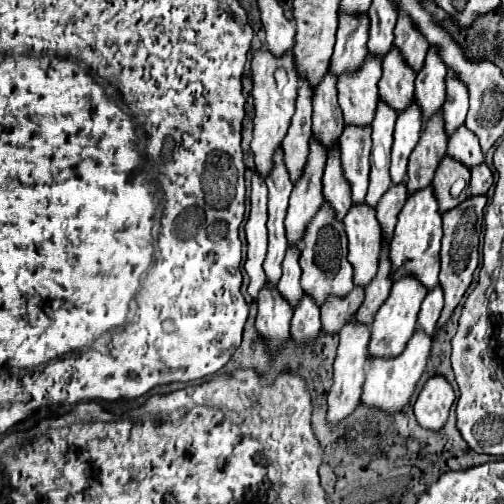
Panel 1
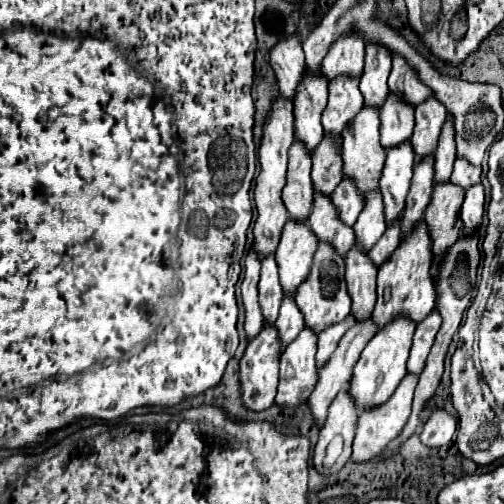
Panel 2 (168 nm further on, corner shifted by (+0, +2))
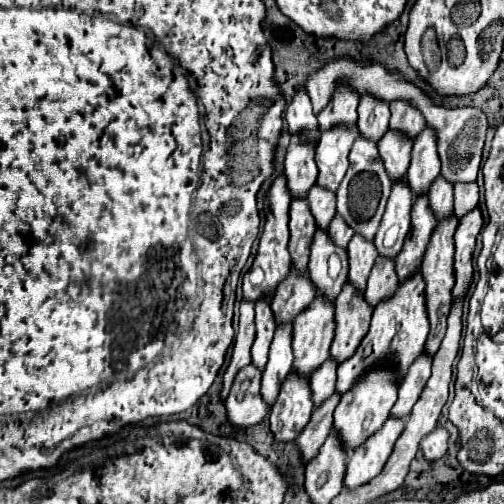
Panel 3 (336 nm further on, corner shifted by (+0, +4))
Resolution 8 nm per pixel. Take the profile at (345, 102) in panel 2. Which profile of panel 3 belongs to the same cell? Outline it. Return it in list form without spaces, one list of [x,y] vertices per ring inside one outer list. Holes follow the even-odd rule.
[[[339,124],[323,130],[321,140],[317,144],[315,162],[319,168],[317,182],[325,186],[327,190],[337,190],[339,182],[343,180],[343,174],[349,166],[349,150],[359,136],[357,124]]]

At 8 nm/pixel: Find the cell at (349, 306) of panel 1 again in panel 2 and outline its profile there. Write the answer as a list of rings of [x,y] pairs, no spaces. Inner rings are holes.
[[[347,316],[343,322],[339,324],[333,324],[331,328],[327,328],[325,332],[319,334],[319,342],[317,342],[317,354],[315,354],[315,362],[317,362],[317,368],[321,370],[323,364],[327,364],[327,360],[331,358],[331,352],[335,352],[339,340],[343,338],[343,334],[347,332],[347,328],[351,328],[351,324],[355,324],[355,318],[353,316]]]

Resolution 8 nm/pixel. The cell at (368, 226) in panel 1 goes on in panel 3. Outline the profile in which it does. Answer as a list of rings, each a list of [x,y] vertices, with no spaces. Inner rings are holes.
[[[345,282],[341,294],[335,300],[335,338],[331,344],[331,356],[337,362],[349,358],[355,352],[355,346],[363,340],[369,330],[371,306],[365,300],[365,292],[359,292],[351,282]]]

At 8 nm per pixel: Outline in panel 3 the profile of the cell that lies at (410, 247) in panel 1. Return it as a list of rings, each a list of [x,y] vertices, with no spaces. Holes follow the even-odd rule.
[[[417,270],[407,280],[399,282],[393,296],[387,300],[381,300],[373,310],[373,320],[367,336],[357,346],[355,354],[347,360],[343,360],[337,368],[337,390],[339,394],[347,392],[355,384],[355,380],[375,362],[379,360],[393,360],[401,372],[401,376],[407,372],[407,366],[415,360],[415,354],[423,350],[425,340],[429,334],[429,318],[427,318],[427,306],[425,306],[425,280],[423,274]]]

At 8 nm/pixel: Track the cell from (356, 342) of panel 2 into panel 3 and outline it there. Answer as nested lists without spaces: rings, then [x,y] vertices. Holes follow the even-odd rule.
[[[335,390],[331,394],[331,398],[323,400],[323,404],[319,404],[313,414],[311,414],[311,420],[309,424],[301,430],[299,438],[297,438],[297,444],[303,452],[303,464],[307,464],[307,460],[311,460],[317,450],[319,450],[319,444],[325,442],[331,426],[333,426],[333,410],[337,408],[339,404],[339,392]]]

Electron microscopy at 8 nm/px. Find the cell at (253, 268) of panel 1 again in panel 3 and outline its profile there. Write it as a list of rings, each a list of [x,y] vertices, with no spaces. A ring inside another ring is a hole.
[[[241,300],[241,318],[239,318],[239,330],[233,342],[233,356],[231,356],[231,364],[225,372],[225,380],[223,380],[223,392],[221,398],[227,398],[231,382],[235,378],[235,374],[251,364],[251,346],[255,340],[255,310],[253,310],[253,302],[249,300]]]

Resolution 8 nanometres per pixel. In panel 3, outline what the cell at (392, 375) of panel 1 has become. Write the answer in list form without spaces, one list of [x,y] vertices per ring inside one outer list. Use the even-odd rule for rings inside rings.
[[[389,416],[387,422],[375,434],[371,434],[363,444],[359,444],[351,452],[351,460],[347,462],[347,474],[345,474],[345,484],[349,488],[361,486],[363,482],[375,478],[375,474],[379,474],[403,428],[405,418]]]

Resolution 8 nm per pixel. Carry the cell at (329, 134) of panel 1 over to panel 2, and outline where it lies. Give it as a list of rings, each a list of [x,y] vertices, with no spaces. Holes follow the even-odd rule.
[[[325,136],[323,142],[313,152],[313,172],[311,172],[313,190],[321,192],[325,196],[331,196],[331,192],[343,178],[341,166],[343,166],[341,144],[331,140],[329,136]]]

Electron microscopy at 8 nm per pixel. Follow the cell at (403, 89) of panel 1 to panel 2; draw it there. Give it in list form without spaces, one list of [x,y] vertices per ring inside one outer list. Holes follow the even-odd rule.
[[[389,96],[381,108],[381,146],[389,150],[407,142],[411,138],[413,126],[413,108],[403,104],[397,96]]]

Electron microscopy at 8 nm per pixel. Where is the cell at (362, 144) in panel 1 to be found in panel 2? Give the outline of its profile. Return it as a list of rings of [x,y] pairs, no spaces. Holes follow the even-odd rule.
[[[347,178],[341,180],[341,184],[335,188],[331,200],[339,212],[339,220],[343,220],[343,224],[347,224],[347,226],[353,226],[359,212],[363,210],[363,198],[361,198],[361,192],[355,188],[355,184]]]

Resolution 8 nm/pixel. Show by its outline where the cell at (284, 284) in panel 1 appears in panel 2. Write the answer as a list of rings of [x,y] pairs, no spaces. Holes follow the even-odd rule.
[[[291,296],[283,298],[275,328],[279,332],[279,342],[283,344],[283,348],[287,348],[287,344],[291,344],[291,340],[295,340],[295,336],[303,330],[303,314],[299,312]]]

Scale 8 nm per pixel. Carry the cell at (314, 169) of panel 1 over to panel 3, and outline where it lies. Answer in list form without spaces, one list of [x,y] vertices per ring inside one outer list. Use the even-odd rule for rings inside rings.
[[[291,266],[287,278],[283,282],[279,282],[277,292],[271,300],[271,308],[277,318],[277,324],[293,322],[295,316],[313,302],[315,294],[317,294],[317,290],[315,290],[311,278],[307,278],[307,274],[299,274],[299,270],[295,270],[295,266]]]

